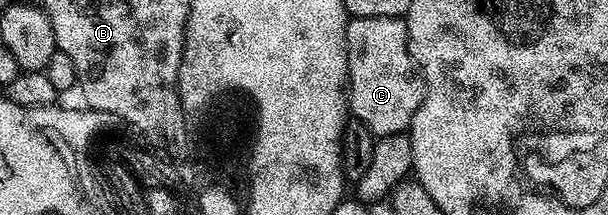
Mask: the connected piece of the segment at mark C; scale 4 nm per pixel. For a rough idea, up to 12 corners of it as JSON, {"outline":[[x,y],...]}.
{"outline":[[407,23],[347,24],[350,117],[410,131],[424,84]]}

